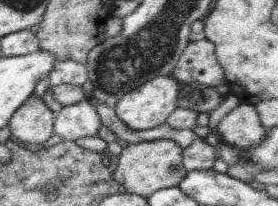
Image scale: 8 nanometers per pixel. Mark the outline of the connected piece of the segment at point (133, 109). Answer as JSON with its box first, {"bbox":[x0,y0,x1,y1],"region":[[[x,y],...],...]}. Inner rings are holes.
{"bbox":[114,75,182,130],"region":[[[169,75],[159,76],[123,96],[114,111],[132,130],[156,128],[178,108],[182,85]]]}

